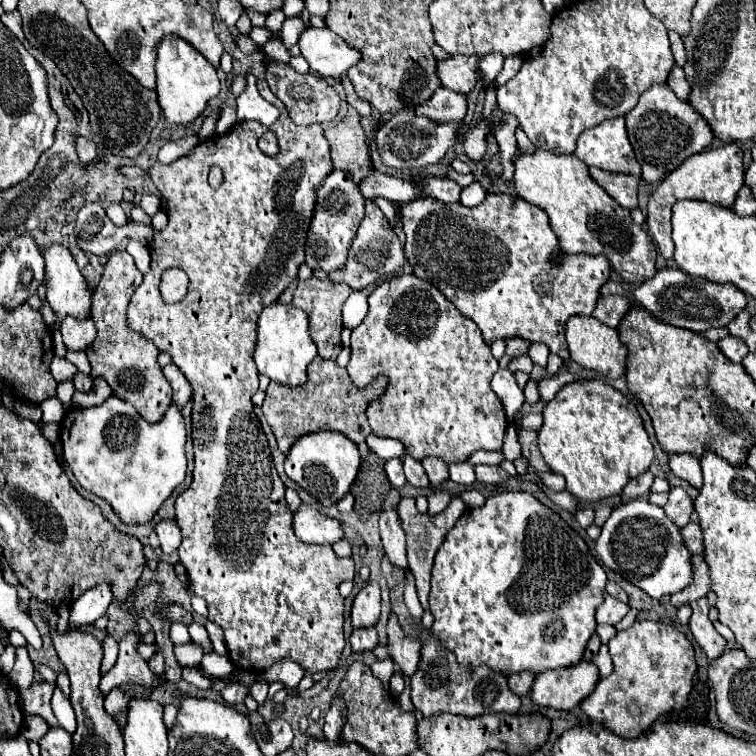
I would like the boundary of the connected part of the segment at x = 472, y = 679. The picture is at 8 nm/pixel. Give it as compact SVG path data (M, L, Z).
M429 633L423 639L421 647L421 663L417 673L411 677L411 701L415 709L419 709L425 717L431 717L439 711L451 711L455 715L479 717L485 713L517 713L521 707L521 699L509 691L507 679L501 673L491 671L489 667L477 667L475 671L459 665L455 655L447 651L435 637Z

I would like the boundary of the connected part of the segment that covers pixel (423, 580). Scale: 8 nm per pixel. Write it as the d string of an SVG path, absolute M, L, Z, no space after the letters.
M403 497L401 503L397 505L397 511L399 511L399 517L403 521L403 529L407 533L407 561L409 561L409 567L415 575L415 581L417 581L417 595L419 595L419 601L423 605L423 609L427 611L429 609L429 603L427 603L427 597L429 597L429 579L431 579L431 567L433 567L433 557L439 549L439 545L443 543L445 535L453 525L455 521L461 517L461 513L465 511L465 503L461 501L461 497L455 497L449 507L443 511L443 525L442 528L435 524L433 517L427 517L427 515L421 515L415 507L415 499L413 497Z

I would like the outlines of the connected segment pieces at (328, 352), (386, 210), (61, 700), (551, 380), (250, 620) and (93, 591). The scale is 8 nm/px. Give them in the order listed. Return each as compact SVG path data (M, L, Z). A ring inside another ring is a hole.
M311 277L307 281L299 281L297 289L295 289L295 297L293 297L293 305L303 309L309 315L309 331L311 337L319 349L319 357L323 359L335 359L339 355L341 347L341 329L343 329L343 321L341 321L341 313L343 313L343 303L347 301L347 297L353 293L351 287L343 285L343 283L331 283L329 279L321 281L317 277Z
M377 198L375 200L375 203L378 205L378 207L383 211L383 214L387 219L389 219L389 223L391 223L391 227L395 227L397 223L397 215L396 211L392 206L392 203L384 198Z
M55 689L51 703L53 703L53 713L55 713L60 727L65 729L65 731L69 731L69 733L74 733L75 727L77 727L75 713L74 710L71 709L69 699L61 693L61 689Z
M557 373L553 377L547 377L547 379L539 379L537 381L537 387L539 387L539 395L541 395L541 401L549 401L551 397L555 397L555 393L569 381L575 381L579 379L577 375L571 375L571 373Z
M257 81L257 89L261 93L261 97L269 103L273 103L279 111L281 117L273 123L273 127L265 127L259 121L241 121L237 123L227 135L223 137L211 137L201 141L197 147L193 147L189 151L189 155L175 159L169 165L161 165L155 163L151 167L151 179L153 183L159 187L161 195L169 201L169 209L167 209L167 217L169 217L169 225L163 231L157 231L153 237L153 243L149 245L151 251L151 269L149 273L145 273L143 283L139 285L139 289L133 293L131 303L127 307L127 325L131 331L139 333L141 337L147 337L149 341L155 343L155 347L161 353L169 353L173 363L185 373L187 381L193 387L193 413L191 413L191 435L193 435L193 447L195 447L195 469L193 469L193 481L191 485L177 495L175 501L175 517L177 523L183 531L183 543L179 547L179 561L185 565L187 569L187 577L189 577L189 595L201 595L207 601L209 607L209 619L213 623L217 623L223 633L225 633L225 645L229 649L229 659L233 661L233 665L237 669L243 671L263 671L269 669L271 665L283 661L283 659L291 659L295 663L299 663L307 673L317 673L317 671L329 671L337 665L339 655L343 651L345 639L343 639L343 597L339 595L339 583L353 579L355 577L355 567L353 567L353 559L351 557L337 557L335 551L331 549L331 545L307 545L303 541L299 541L291 529L291 509L285 503L285 485L279 479L275 467L273 467L273 459L271 459L271 451L267 447L267 437L259 425L259 419L253 413L253 403L251 397L253 393L257 393L259 387L259 373L255 369L253 363L253 349L255 349L255 337L257 337L257 321L259 321L259 313L263 311L263 307L277 303L277 299L281 297L281 293L289 287L291 281L297 279L297 271L299 267L305 263L305 241L307 241L307 229L311 225L311 217L315 211L315 201L317 201L317 187L325 181L325 177L333 171L333 161L331 161L331 147L329 141L323 135L323 127L319 123L309 125L309 127L297 127L289 115L287 109L283 107L283 103L271 93L269 85L265 81ZM265 129L273 131L279 139L279 153L275 157L269 157L265 153L261 153L261 149L257 147L259 137L265 133ZM211 167L219 167L223 171L223 183L213 189L207 183L207 175ZM177 267L181 271L187 273L189 277L189 289L187 295L175 303L175 305L167 305L161 295L159 295L159 281L161 281L161 273L165 269Z
M107 583L91 587L71 605L69 629L81 629L85 625L91 625L93 621L97 621L107 613L107 607L111 601L113 601L113 595Z

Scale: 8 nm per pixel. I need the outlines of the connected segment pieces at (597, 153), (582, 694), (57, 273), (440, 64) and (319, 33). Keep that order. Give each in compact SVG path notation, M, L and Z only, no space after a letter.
M625 117L603 121L601 125L587 129L577 139L575 155L585 165L595 165L603 171L641 175L641 165L635 161L631 143L625 131Z
M579 661L573 667L539 673L531 689L531 699L543 707L569 711L595 689L597 681L597 665L593 661Z
M51 245L45 253L45 275L47 275L47 301L55 313L55 327L63 323L63 317L75 317L79 321L85 321L91 317L91 297L93 289L89 287L87 279L79 271L75 259L71 257L69 249L65 245Z
M453 55L445 61L437 61L437 73L443 87L455 89L455 93L469 95L479 79L481 59L483 57L479 55Z
M307 27L299 37L299 49L311 71L321 77L345 75L359 61L359 51L351 49L339 35L323 27Z

